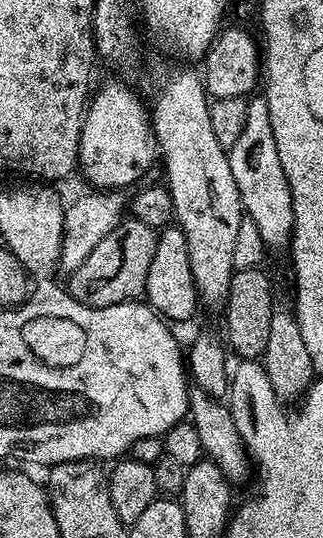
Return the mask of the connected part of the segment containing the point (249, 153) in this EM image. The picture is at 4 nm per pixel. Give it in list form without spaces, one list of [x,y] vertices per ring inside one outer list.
[[[251,97],[248,101],[248,116],[240,131],[240,140],[229,150],[232,180],[240,192],[245,217],[256,224],[260,240],[271,250],[289,247],[294,233],[294,201],[284,168],[280,164],[280,152],[276,152],[276,136],[272,136],[272,122],[268,120],[268,104],[265,97]]]

